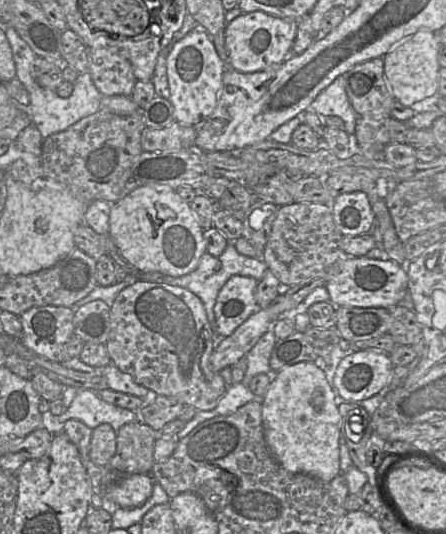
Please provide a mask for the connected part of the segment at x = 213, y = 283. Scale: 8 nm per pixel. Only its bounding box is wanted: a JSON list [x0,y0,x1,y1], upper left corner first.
[163,241,267,348]

